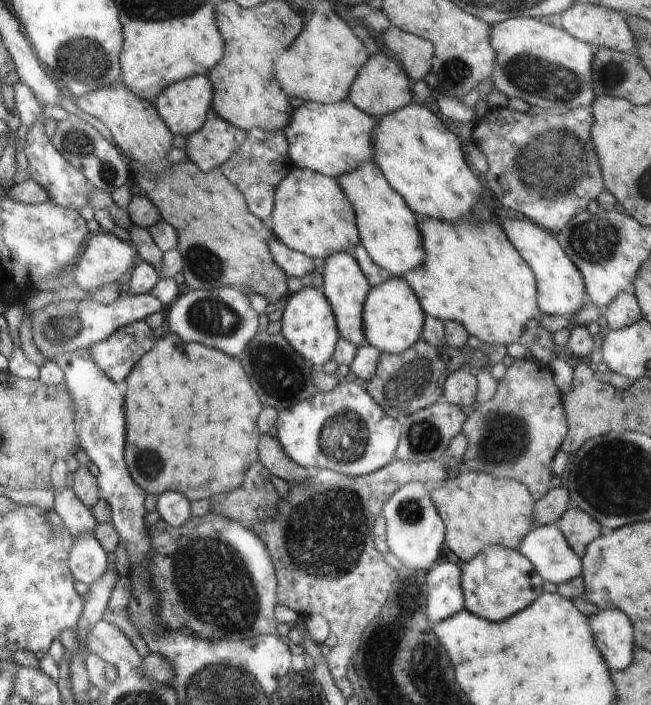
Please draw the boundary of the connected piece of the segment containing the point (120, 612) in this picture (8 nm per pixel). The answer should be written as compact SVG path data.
M130 574L119 577L111 590L106 610L101 619L115 624L130 639L140 656L146 658L151 652L129 618L128 610L132 591L133 584Z

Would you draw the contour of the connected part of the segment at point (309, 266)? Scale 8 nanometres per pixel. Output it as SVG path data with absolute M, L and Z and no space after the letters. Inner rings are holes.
M280 239L269 242L269 251L274 262L286 273L287 277L308 276L314 272L314 261L301 252L288 248Z

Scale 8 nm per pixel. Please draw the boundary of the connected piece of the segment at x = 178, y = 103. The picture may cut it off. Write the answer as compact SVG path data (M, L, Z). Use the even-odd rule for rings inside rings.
M202 75L175 82L164 89L154 106L174 135L187 137L202 128L213 99L213 84Z

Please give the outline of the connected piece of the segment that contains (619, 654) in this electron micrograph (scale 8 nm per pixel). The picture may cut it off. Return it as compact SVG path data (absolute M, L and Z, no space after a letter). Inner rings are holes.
M617 608L599 610L589 618L600 654L612 670L626 670L633 661L634 633L629 616Z

